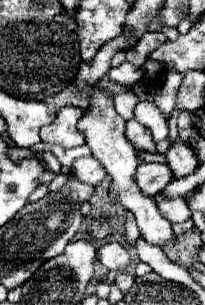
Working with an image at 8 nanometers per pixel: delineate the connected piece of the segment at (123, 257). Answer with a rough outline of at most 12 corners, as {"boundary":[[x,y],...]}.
{"boundary":[[121,243],[97,249],[97,261],[113,271],[131,269],[129,249]]}

